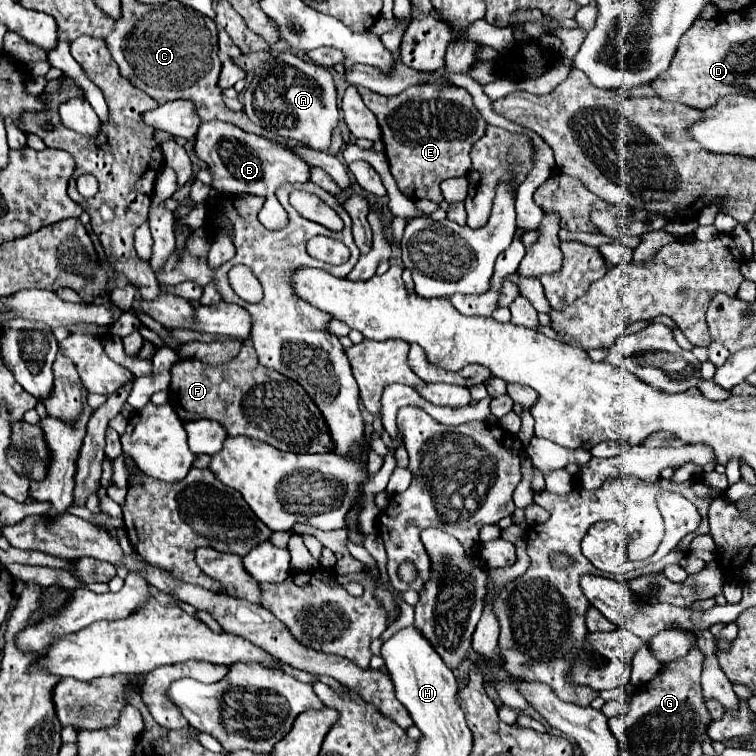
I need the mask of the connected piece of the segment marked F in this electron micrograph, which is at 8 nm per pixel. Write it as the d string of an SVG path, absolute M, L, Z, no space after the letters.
M251 340L245 342L239 356L229 364L207 366L199 360L179 360L171 370L171 376L173 378L171 378L171 390L169 390L169 404L175 408L177 416L183 422L201 420L201 418L217 420L227 428L229 436L249 436L253 440L267 442L267 444L271 444L279 450L287 450L287 452L327 454L331 450L329 430L327 430L327 424L325 424L319 408L313 404L313 400L295 380L289 380L287 376L261 366Z

